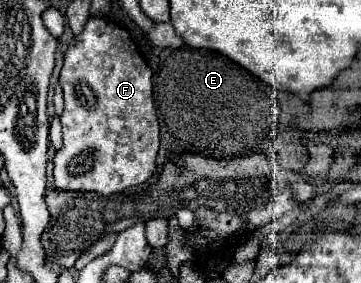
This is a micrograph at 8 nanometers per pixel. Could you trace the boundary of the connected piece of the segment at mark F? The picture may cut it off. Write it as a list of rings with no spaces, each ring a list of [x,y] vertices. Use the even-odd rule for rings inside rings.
[[[91,17],[77,35],[67,53],[59,75],[65,109],[61,113],[63,147],[53,159],[55,189],[63,191],[97,191],[111,195],[145,183],[155,173],[159,151],[159,119],[153,103],[153,73],[137,51],[129,33],[103,17]]]

